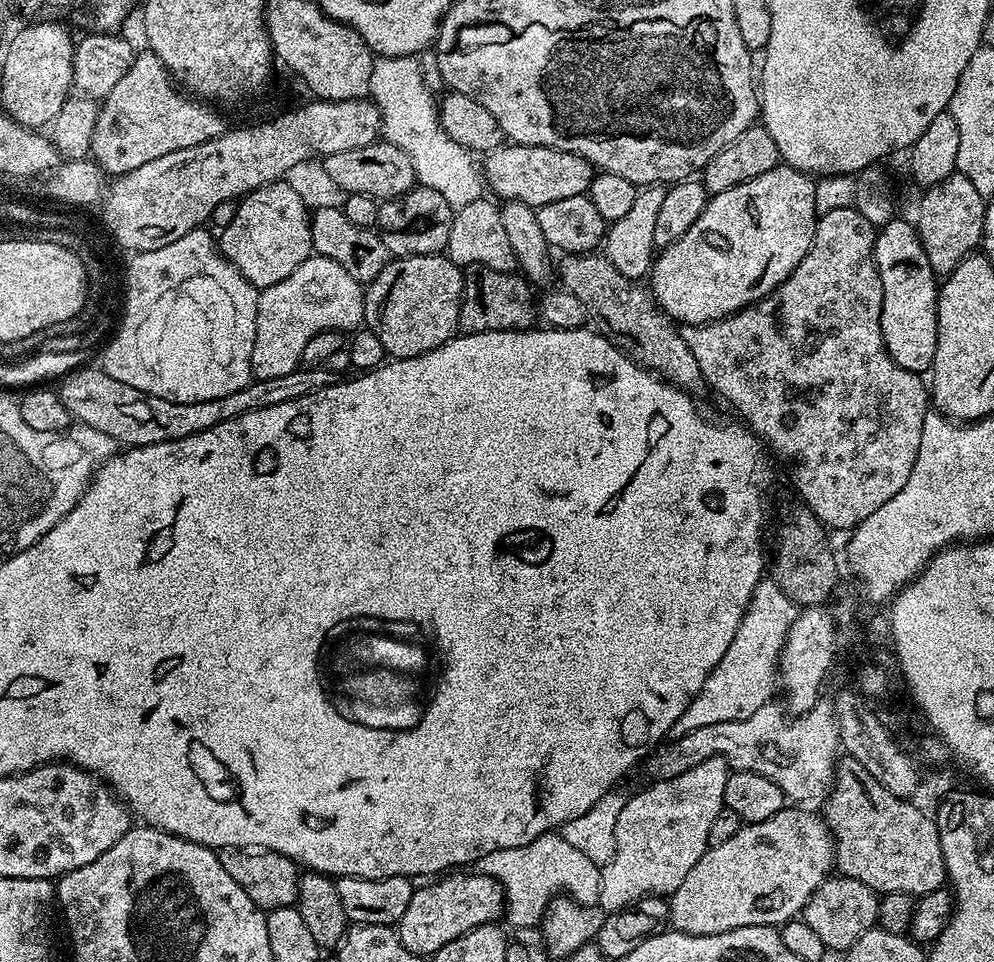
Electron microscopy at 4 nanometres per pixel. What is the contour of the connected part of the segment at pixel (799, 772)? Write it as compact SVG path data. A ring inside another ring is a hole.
M769 702L754 710L750 718L698 726L690 730L690 734L675 737L671 741L672 748L661 746L655 749L643 761L642 769L649 781L669 780L678 774L686 774L686 770L694 770L694 766L706 762L706 758L720 756L728 762L732 772L753 772L762 774L762 778L770 778L789 801L819 801L827 797L832 781L836 779L836 766L842 752L833 705L824 703L817 702L809 712L792 715L783 707L780 709L776 702Z

